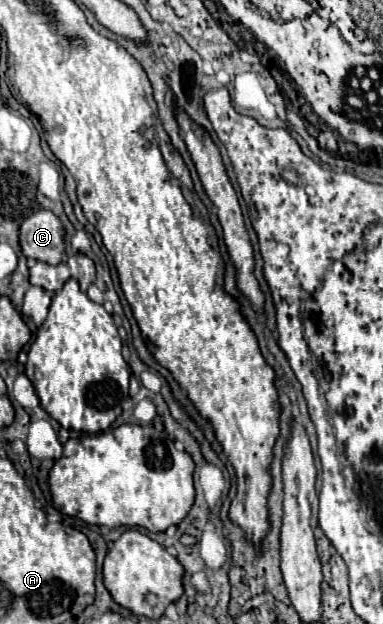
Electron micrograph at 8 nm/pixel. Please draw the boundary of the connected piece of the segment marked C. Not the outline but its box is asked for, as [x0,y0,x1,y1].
[20,210,64,264]

